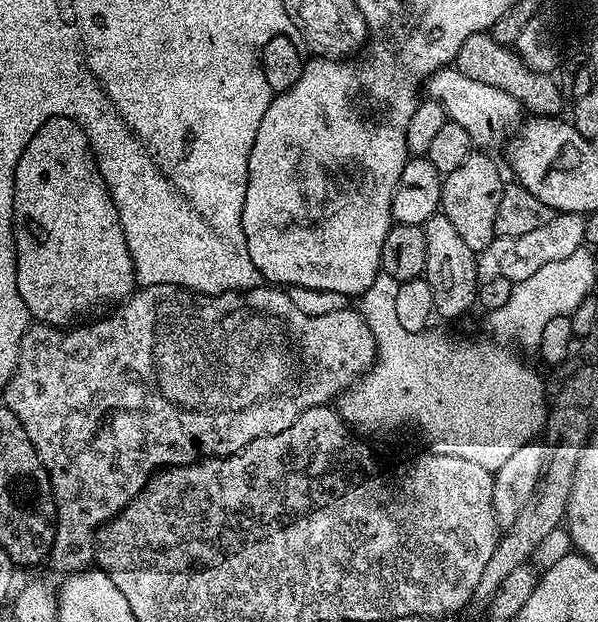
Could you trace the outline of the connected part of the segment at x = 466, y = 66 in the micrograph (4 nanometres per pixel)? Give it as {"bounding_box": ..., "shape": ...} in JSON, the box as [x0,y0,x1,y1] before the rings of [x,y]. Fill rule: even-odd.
{"bounding_box":[452,32,564,116],"shape":[[[489,32],[473,34],[464,40],[460,52],[456,52],[452,63],[453,69],[459,70],[468,80],[480,80],[484,84],[492,84],[492,88],[500,88],[515,98],[525,111],[534,116],[558,116],[563,112],[564,95],[561,86],[549,73],[534,70],[518,55],[517,49],[496,44]]]}

